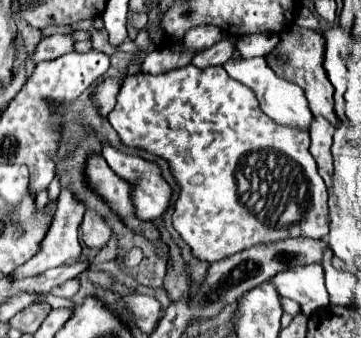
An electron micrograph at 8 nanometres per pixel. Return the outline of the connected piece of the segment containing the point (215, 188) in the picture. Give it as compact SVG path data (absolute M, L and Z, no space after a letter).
M186 65L160 75L142 71L128 75L108 119L124 145L146 149L170 163L180 183L172 221L200 259L214 263L258 243L286 237L324 239L328 235L328 193L324 179L318 175L318 165L308 151L308 133L282 127L266 117L258 107L254 91L228 77L224 67L200 69Z

